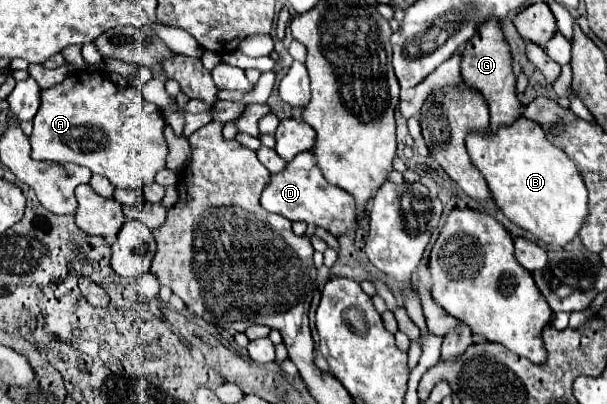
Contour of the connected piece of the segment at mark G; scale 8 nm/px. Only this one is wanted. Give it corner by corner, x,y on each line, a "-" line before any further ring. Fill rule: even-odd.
487,20
487,24
481,24
479,32
475,32
475,36
471,36
471,40
467,40
467,44
463,46
461,56
463,56
463,64
461,64
463,82
471,88
477,88
489,104
491,130
495,132
501,124
515,122
519,116
521,104
515,92
515,74
511,68
509,44
503,36
499,20

